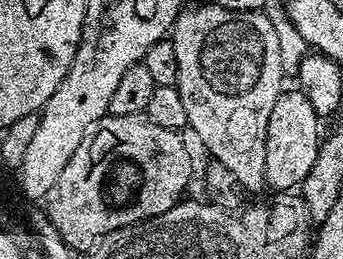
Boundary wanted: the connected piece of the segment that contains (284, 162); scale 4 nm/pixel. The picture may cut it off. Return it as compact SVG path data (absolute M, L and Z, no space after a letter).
M299 90L281 91L274 102L274 110L270 110L270 122L266 126L266 181L276 190L292 190L304 183L304 179L314 166L314 158L318 158L322 132L321 117L317 116L314 106L310 106L310 98Z

